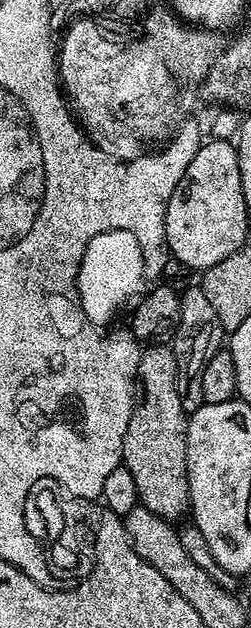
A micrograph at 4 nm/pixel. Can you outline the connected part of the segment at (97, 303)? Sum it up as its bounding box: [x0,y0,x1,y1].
[76,230,146,328]

